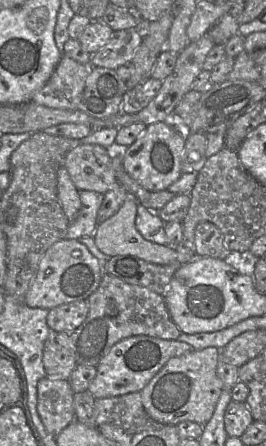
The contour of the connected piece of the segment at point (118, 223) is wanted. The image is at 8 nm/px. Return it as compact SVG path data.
M128 197L109 219L99 223L93 234L96 247L106 256L133 255L153 264L176 262L176 247L159 245L144 239L135 225L138 201Z

